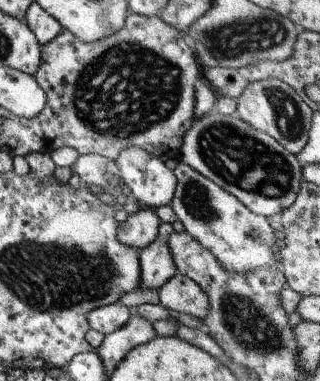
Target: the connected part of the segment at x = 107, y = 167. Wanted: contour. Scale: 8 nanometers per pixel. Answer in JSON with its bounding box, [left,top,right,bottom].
[74,153,124,194]

